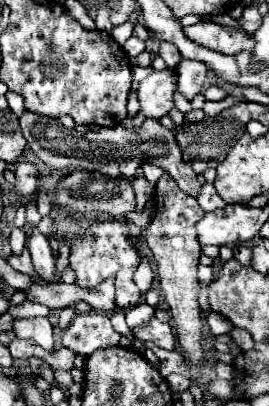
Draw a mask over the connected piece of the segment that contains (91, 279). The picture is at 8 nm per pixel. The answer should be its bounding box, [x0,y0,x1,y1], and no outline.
[71,222,139,310]

